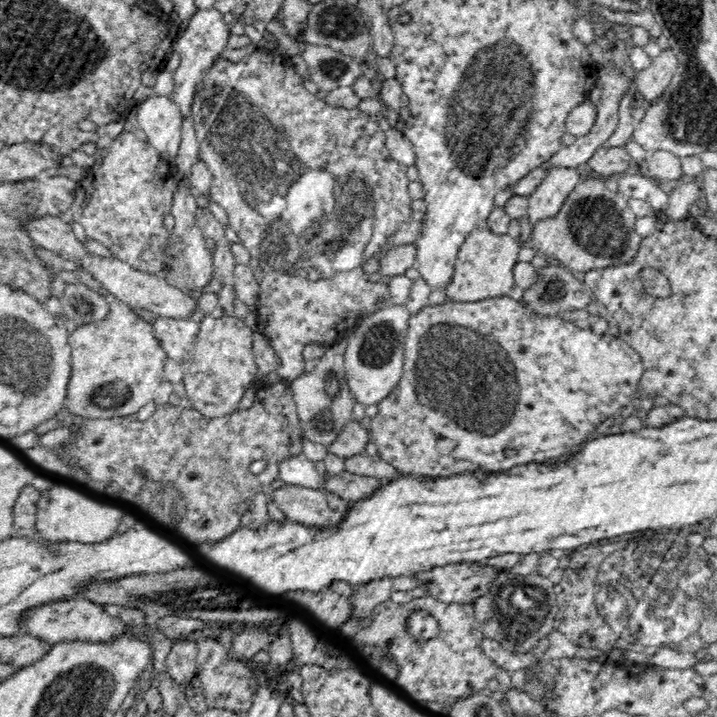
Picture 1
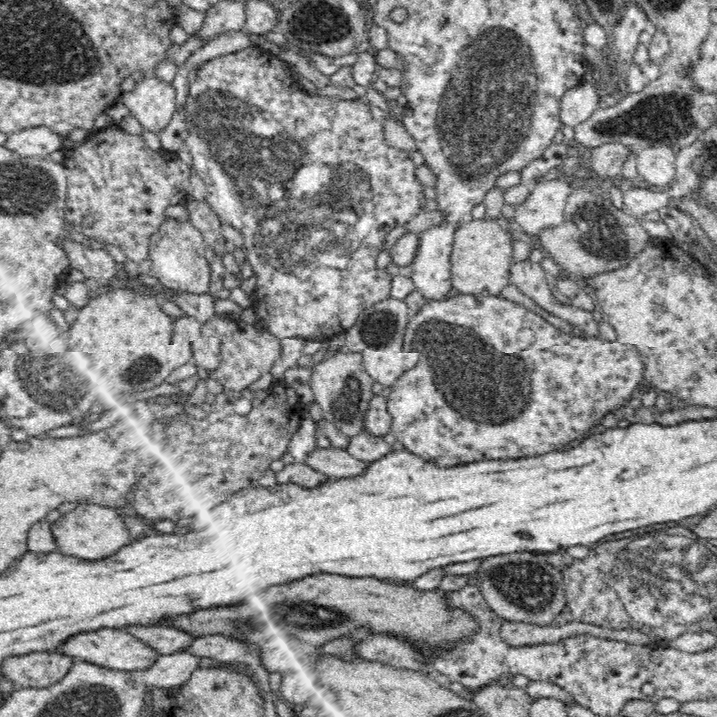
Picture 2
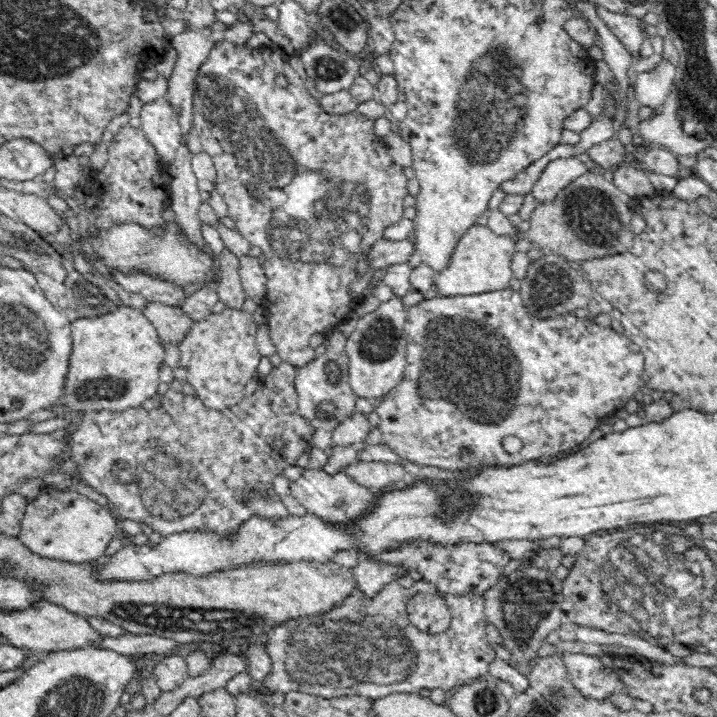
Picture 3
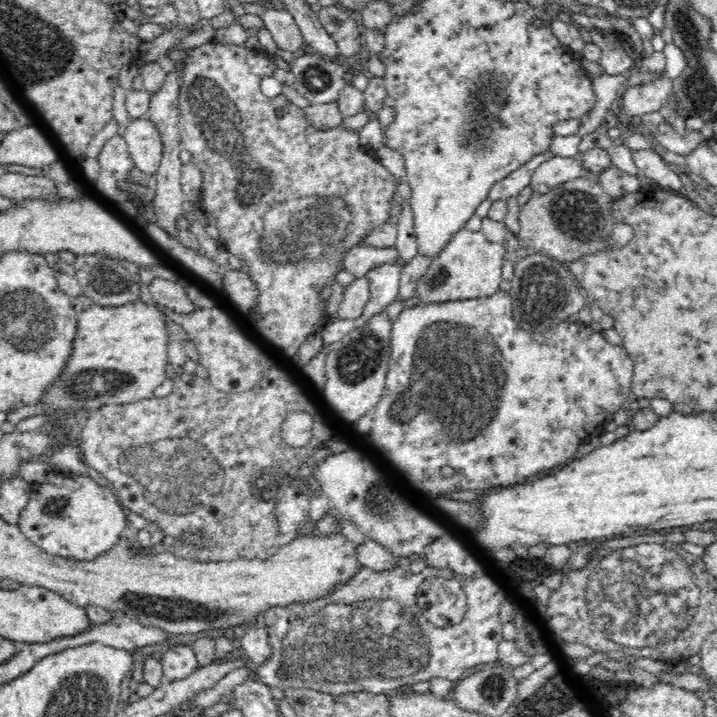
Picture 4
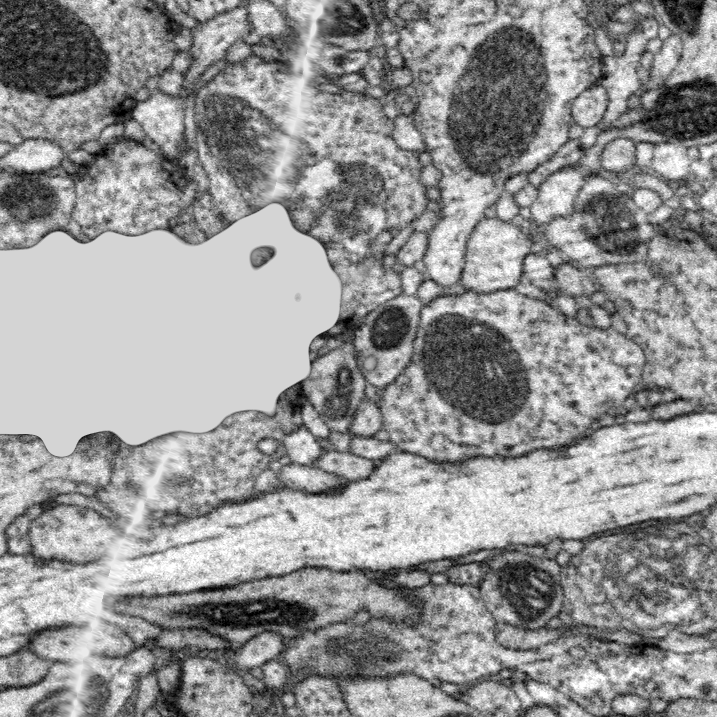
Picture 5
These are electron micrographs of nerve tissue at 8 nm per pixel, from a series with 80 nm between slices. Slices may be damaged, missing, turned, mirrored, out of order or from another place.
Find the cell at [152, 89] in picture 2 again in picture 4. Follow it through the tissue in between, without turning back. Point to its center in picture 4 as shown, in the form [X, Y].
[142, 138]

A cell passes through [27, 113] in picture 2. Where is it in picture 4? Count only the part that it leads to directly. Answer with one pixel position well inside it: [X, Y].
[31, 70]

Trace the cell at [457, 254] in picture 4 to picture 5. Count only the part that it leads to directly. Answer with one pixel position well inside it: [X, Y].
[494, 257]

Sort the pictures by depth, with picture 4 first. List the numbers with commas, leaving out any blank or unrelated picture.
4, 3, 1, 5, 2

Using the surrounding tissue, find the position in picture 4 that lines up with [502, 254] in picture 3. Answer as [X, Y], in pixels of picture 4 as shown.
[497, 258]

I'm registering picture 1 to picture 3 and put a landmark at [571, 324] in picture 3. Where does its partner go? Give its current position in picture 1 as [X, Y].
[569, 328]

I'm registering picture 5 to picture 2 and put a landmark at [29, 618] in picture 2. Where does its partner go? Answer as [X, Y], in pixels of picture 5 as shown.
[14, 619]

